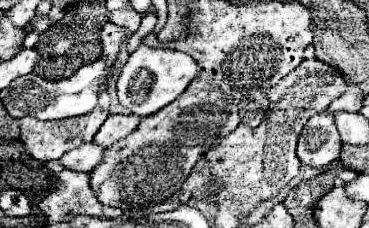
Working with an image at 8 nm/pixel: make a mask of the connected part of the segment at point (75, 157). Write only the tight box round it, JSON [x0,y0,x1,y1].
[61,141,105,173]

